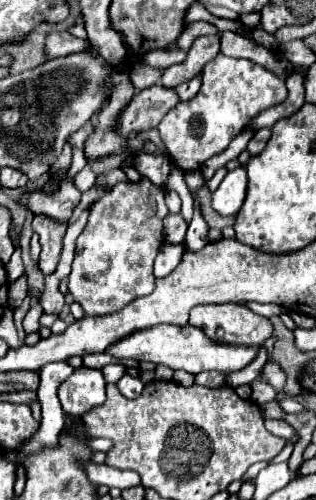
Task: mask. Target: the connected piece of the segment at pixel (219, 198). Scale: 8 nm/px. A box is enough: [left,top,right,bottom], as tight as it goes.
[213,167,247,215]

